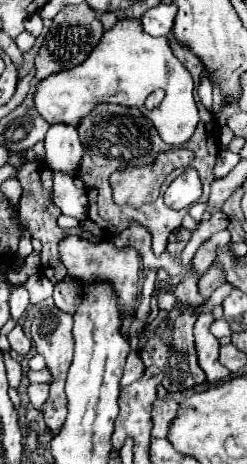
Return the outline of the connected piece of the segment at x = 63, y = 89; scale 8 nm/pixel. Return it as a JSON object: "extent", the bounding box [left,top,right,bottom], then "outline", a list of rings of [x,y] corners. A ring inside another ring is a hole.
{"extent":[34,22,198,146],"outline":[[[118,22],[112,30],[104,32],[100,44],[94,48],[94,52],[88,56],[86,62],[82,62],[78,68],[72,70],[64,70],[58,72],[54,76],[48,76],[46,80],[42,80],[36,88],[34,94],[34,104],[38,108],[38,112],[44,116],[44,120],[48,124],[70,124],[70,126],[78,126],[82,122],[82,116],[88,116],[88,112],[94,110],[94,106],[98,104],[122,104],[122,106],[134,106],[138,108],[158,130],[160,138],[170,144],[170,146],[182,146],[196,130],[198,124],[198,108],[194,102],[194,94],[192,94],[194,82],[192,76],[188,74],[188,70],[182,66],[182,62],[174,56],[168,38],[152,38],[148,34],[142,32],[140,22]],[[156,88],[164,88],[166,98],[162,100],[162,104],[154,110],[146,110],[144,108],[144,100],[148,94],[152,94]]]}

